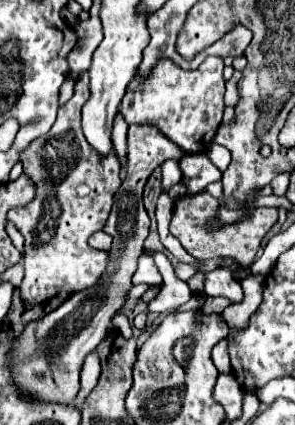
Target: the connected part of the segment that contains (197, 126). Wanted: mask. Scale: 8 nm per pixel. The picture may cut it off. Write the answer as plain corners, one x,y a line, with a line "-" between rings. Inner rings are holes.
207,57
199,69
181,71
175,63
163,59
149,79
133,79
121,101
121,115
127,123
155,125
187,153
209,151
223,117
223,59

